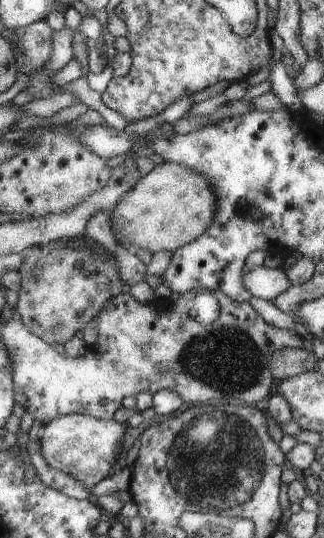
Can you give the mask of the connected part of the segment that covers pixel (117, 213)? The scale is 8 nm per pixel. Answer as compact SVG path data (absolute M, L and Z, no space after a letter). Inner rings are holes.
M164 162L155 164L147 175L140 177L131 189L127 189L122 197L117 199L117 205L113 205L109 213L109 227L115 241L131 255L135 255L137 249L147 249L149 253L163 250L173 253L178 247L197 239L207 229L213 217L213 205L215 197L207 177L193 169L185 169L178 163Z

